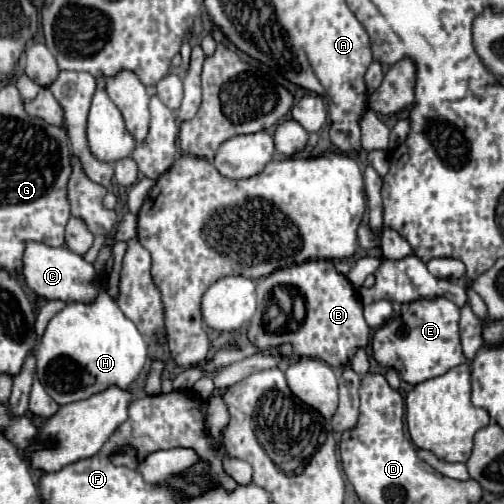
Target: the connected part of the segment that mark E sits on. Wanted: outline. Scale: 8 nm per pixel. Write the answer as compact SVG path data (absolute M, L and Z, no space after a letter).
M443 297L431 301L415 301L405 313L379 327L373 337L373 355L381 365L397 369L399 377L411 385L439 377L451 367L467 361L459 339L459 307Z

